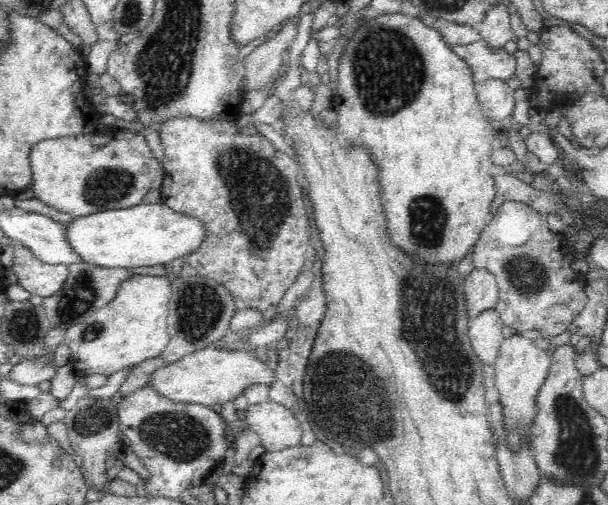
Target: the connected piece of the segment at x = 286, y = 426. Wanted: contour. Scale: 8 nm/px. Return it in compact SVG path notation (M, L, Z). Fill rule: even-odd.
M271 400L249 406L245 420L260 436L269 456L299 444L304 429L290 409Z

